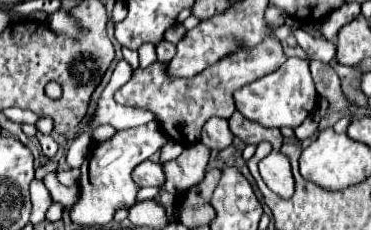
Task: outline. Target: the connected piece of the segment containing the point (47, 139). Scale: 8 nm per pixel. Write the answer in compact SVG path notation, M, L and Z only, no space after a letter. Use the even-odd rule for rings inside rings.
M37 131L37 139L39 139L39 143L41 143L43 151L47 151L45 155L47 155L47 157L53 157L53 153L57 151L57 143L53 141L53 137L51 137L51 135L45 135L45 133L39 133L39 131Z

